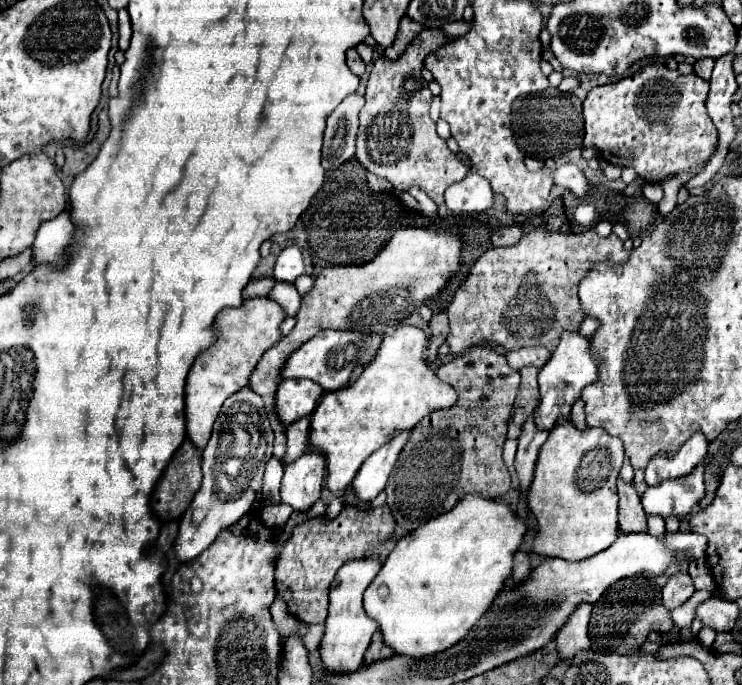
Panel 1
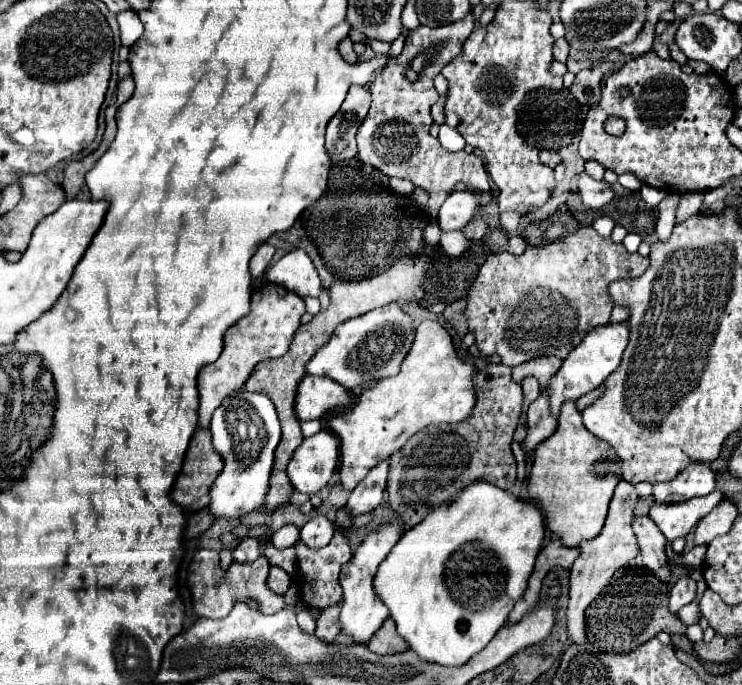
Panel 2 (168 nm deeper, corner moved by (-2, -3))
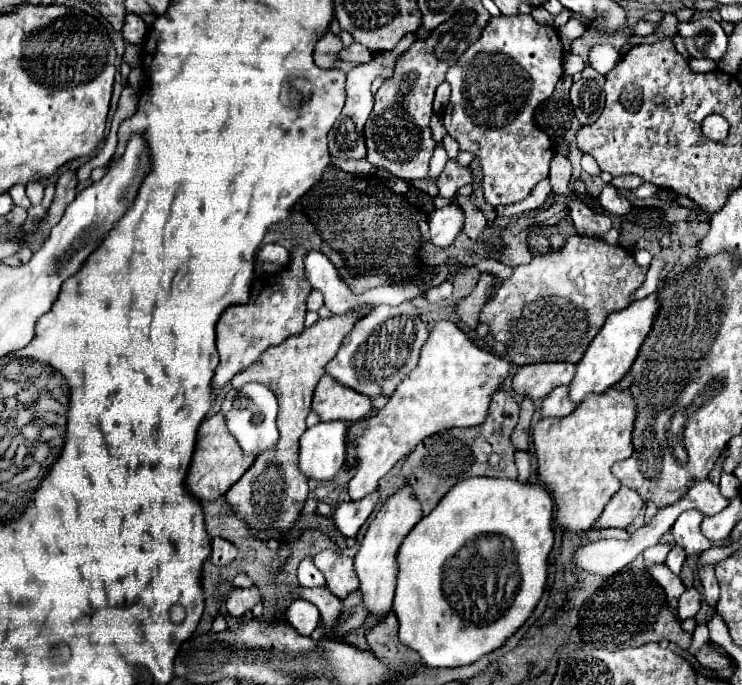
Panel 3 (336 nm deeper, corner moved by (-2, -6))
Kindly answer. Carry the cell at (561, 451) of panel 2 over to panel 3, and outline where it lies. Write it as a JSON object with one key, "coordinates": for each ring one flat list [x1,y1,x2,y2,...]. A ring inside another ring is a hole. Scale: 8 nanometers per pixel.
{"coordinates":[[608,389,602,395,588,395,574,413,558,419,540,419,534,427,534,447,538,457,540,481,546,483,558,515,556,523,568,531,588,531,592,523,600,517,612,495,620,489,620,481,612,475,610,467,616,461,628,459,632,455,632,429,636,419,636,403,628,389]]}

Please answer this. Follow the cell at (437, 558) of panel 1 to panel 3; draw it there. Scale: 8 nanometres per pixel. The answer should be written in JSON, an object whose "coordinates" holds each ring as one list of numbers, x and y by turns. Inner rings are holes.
{"coordinates":[[478,477,478,479,466,479,462,483,458,483,452,491,446,493,446,497,442,499,442,503,438,503,438,507,422,517,418,521,418,525,408,533,408,537,404,539,400,553,398,553,398,583,396,583,396,597,394,597,394,613,400,621,400,639,402,643,406,643,408,647,412,647,426,665,430,667,462,667,462,665,472,665,476,663,482,655,496,651,498,647,506,645,506,641,528,621,528,617,532,615,532,611,536,609,538,601,544,595,544,587,546,587,546,579,548,579,548,555,554,547,554,531,552,531,552,515,554,511,554,501,548,493,548,489,540,483,522,483,518,479,486,479,486,477],[504,539,510,539,512,543,512,551,504,551]]}

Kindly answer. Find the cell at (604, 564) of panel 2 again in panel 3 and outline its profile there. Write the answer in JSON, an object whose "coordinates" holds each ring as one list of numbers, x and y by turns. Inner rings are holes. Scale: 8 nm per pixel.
{"coordinates":[[620,487,620,491,612,497,612,501,602,511,598,523,610,529,624,529,638,517,642,507,644,507,644,501,634,489]]}

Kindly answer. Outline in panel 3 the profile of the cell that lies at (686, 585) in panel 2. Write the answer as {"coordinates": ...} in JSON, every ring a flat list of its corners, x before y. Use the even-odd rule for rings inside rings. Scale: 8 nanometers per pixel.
{"coordinates":[[698,587,686,589,684,595,680,597,680,603,678,603,678,617,682,621,688,617,694,617,700,611,700,605,702,605,702,591]]}

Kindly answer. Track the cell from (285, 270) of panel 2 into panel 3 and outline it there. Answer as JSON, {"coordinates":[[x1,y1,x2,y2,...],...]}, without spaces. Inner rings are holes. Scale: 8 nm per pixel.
{"coordinates":[[310,251,304,261,308,281,314,289,324,293,324,305,334,315,344,315,362,307,362,295,352,293,352,289,342,281,338,267,322,251]]}

